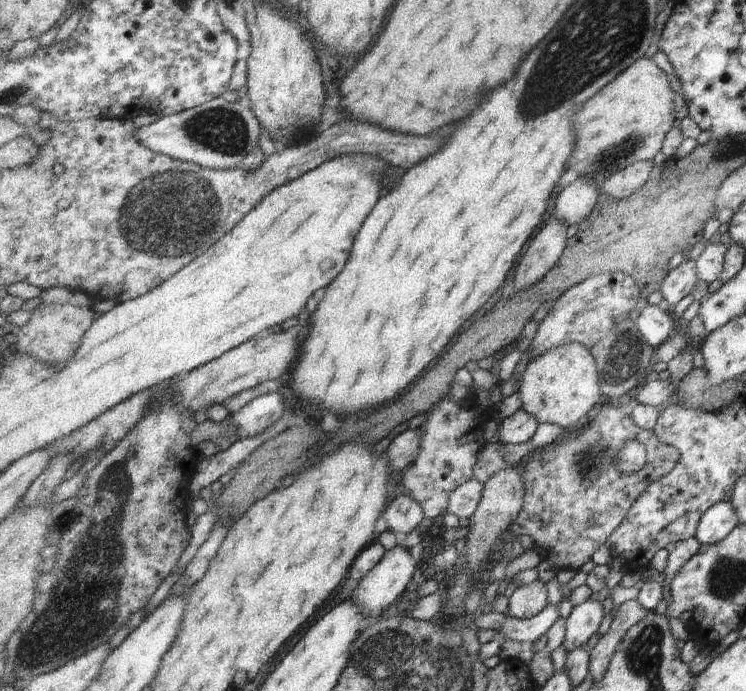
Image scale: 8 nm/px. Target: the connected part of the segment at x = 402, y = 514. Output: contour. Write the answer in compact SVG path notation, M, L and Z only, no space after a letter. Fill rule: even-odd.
M407 494L395 498L383 517L387 522L387 529L398 537L409 534L417 526L421 527L427 523L421 504Z

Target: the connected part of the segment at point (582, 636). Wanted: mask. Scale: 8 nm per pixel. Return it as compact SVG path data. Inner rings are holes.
M588 600L574 606L566 623L566 640L563 646L567 652L586 645L591 636L597 634L603 618L605 618L605 608L602 602Z

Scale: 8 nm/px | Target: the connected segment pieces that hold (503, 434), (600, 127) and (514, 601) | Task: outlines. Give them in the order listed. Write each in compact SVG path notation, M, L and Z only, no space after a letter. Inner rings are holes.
M519 409L515 414L506 418L500 427L500 441L505 444L525 444L537 433L538 421Z
M641 58L599 95L591 98L575 116L578 146L568 169L591 178L602 192L605 180L632 162L651 161L664 148L667 134L675 126L675 92L669 76L652 58Z
M538 582L523 586L510 596L508 613L517 619L531 619L542 614L549 606L547 584Z

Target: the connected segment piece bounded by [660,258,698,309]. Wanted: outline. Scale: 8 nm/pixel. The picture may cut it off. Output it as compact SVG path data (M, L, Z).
M684 258L682 264L673 269L663 282L660 291L663 304L672 309L682 298L692 292L693 286L697 282L694 262Z

